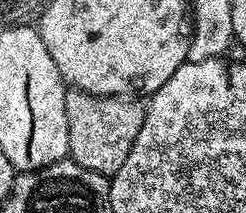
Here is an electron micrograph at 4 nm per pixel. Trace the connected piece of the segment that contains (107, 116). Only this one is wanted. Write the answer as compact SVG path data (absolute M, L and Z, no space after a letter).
M68 89L65 116L69 120L67 152L71 161L81 164L81 168L89 168L89 172L114 176L129 157L137 132L141 132L144 113L144 103L139 100L102 98L84 90Z

